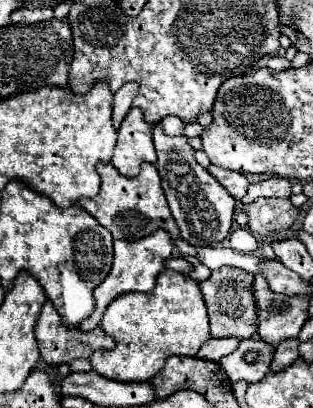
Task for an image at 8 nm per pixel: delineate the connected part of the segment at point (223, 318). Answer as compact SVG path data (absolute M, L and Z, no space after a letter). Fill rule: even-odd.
M220 267L212 271L210 279L200 283L208 315L210 315L210 329L212 337L236 337L236 339L250 339L256 333L256 309L254 299L250 293L252 287L252 273L234 269L234 267Z

